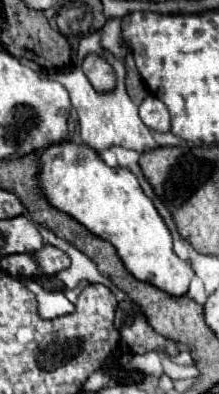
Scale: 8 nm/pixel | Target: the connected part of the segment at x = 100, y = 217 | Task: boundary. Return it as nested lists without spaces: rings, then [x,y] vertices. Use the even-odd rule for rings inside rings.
[[[63,141],[43,149],[39,183],[43,195],[53,207],[77,219],[93,235],[109,241],[129,273],[139,281],[151,283],[175,297],[187,293],[189,281],[195,273],[187,261],[181,261],[175,255],[169,227],[129,169],[109,167],[97,151],[89,149],[85,143]],[[77,157],[83,157],[81,165],[75,165]]]

